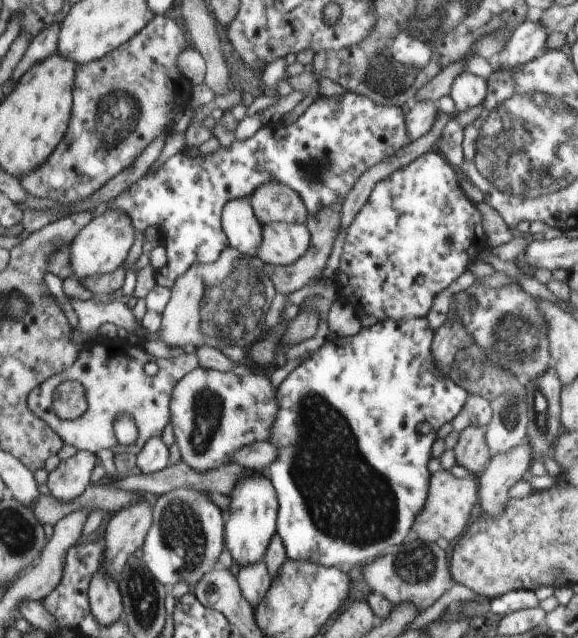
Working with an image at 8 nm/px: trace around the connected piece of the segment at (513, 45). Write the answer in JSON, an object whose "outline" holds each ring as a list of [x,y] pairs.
{"outline":[[[525,19],[523,23],[515,27],[505,49],[500,51],[501,65],[498,70],[513,71],[526,61],[540,56],[547,49],[547,37],[550,34],[539,20]]]}

